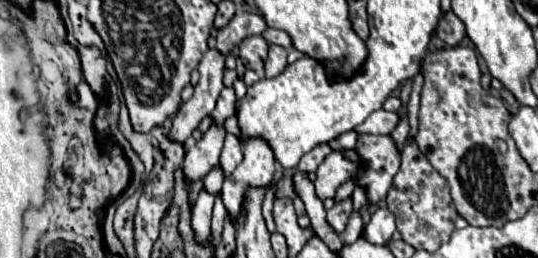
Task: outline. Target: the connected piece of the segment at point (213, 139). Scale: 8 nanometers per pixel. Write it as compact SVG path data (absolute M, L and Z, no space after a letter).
M212 122L208 132L204 132L204 136L196 142L196 146L186 150L184 174L190 182L204 178L206 172L210 172L210 168L220 162L224 136L226 136L224 126L218 122Z

